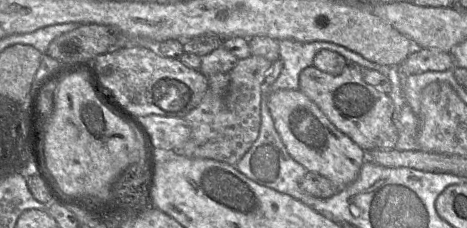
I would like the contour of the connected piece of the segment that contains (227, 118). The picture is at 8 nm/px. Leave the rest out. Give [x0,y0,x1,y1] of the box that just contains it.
[172,55,272,166]

